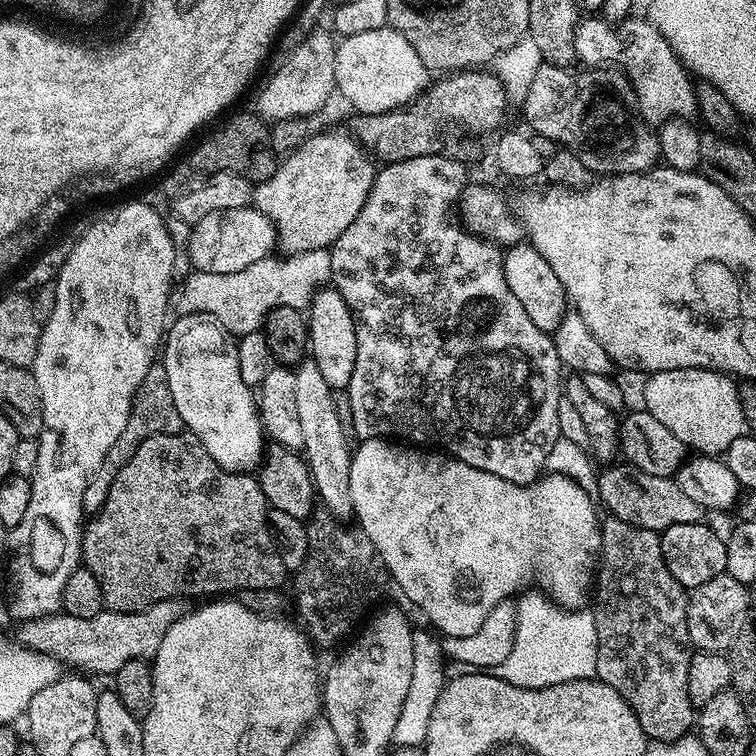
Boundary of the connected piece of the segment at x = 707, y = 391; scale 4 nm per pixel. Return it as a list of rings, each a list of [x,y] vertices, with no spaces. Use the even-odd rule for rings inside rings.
[[[679,368],[653,373],[644,388],[643,407],[695,453],[722,456],[731,442],[748,432],[739,387],[728,375],[707,368]]]

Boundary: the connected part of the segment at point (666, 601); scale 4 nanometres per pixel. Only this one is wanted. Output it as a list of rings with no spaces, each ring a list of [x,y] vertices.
[[[613,515],[607,519],[600,525],[598,571],[594,576],[594,615],[598,634],[596,676],[606,686],[618,690],[630,710],[634,710],[649,741],[677,740],[689,735],[694,728],[694,706],[686,686],[692,657],[686,630],[689,593],[674,578],[674,574],[670,574],[662,558],[659,532],[630,526],[630,522],[622,522]]]

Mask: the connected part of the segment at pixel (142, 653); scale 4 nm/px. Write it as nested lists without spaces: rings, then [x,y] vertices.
[[[183,599],[163,600],[162,602],[154,602],[150,606],[146,606],[146,610],[138,610],[137,612],[109,612],[107,610],[100,612],[94,618],[74,618],[67,614],[57,614],[55,616],[43,616],[37,620],[25,620],[19,625],[20,640],[19,643],[25,649],[31,650],[37,654],[51,656],[53,660],[61,665],[67,666],[69,669],[79,670],[84,674],[93,674],[92,672],[108,672],[114,674],[123,664],[131,660],[147,660],[151,661],[156,655],[158,646],[162,646],[162,638],[166,634],[166,630],[174,622],[178,622],[178,618],[184,615],[186,605]]]

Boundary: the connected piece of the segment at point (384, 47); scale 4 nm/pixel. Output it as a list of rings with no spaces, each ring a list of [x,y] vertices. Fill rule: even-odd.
[[[385,26],[366,30],[366,34],[345,36],[337,43],[334,78],[336,92],[344,95],[357,113],[382,114],[411,104],[428,87],[430,72],[422,58],[414,54],[414,46],[395,28]]]

